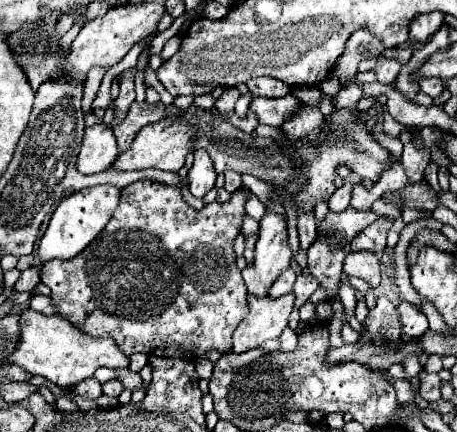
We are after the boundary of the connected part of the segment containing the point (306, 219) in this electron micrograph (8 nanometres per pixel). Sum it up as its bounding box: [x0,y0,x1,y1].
[299,211,317,249]

